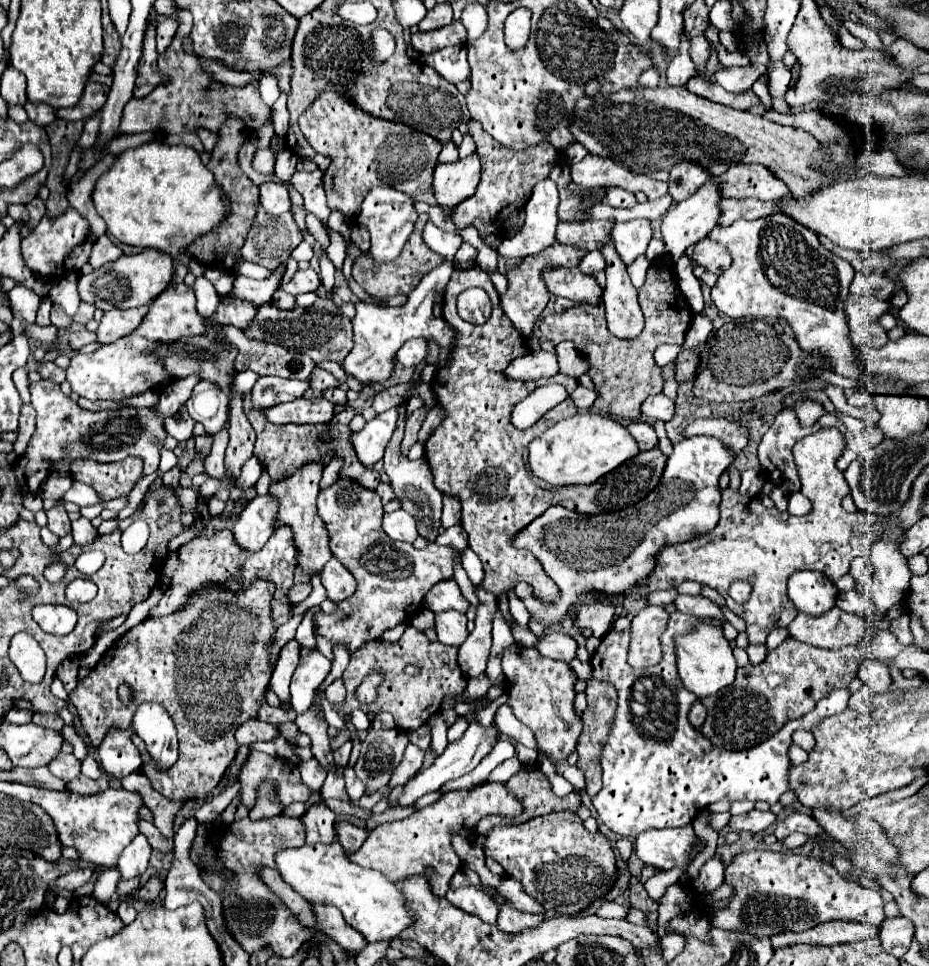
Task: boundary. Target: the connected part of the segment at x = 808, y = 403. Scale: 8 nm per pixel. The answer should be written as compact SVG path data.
M802 399L802 401L796 401L794 405L796 409L796 415L798 419L802 419L802 425L810 425L814 421L818 421L818 417L822 417L826 411L820 403L812 401L812 399Z

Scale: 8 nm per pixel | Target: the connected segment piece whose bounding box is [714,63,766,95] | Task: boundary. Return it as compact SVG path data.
M750 63L746 67L730 67L730 69L722 69L718 73L714 73L714 79L718 85L722 85L726 91L738 95L748 91L754 81L766 73L766 67L760 67L756 63Z

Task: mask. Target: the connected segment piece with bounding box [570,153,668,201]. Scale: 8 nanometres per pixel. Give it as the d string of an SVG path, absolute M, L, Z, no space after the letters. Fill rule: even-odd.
M588 153L580 163L572 165L572 181L586 187L586 185L616 185L626 191L644 191L648 201L654 201L662 197L668 187L666 183L654 181L648 175L638 175L632 171L626 171L624 167L612 163L610 159L598 157Z

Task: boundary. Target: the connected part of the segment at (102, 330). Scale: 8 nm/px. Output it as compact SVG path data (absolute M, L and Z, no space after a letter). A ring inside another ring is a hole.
M136 307L136 309L110 309L100 319L100 325L96 329L96 343L114 343L122 335L128 335L142 323L142 315L146 315L148 307Z

